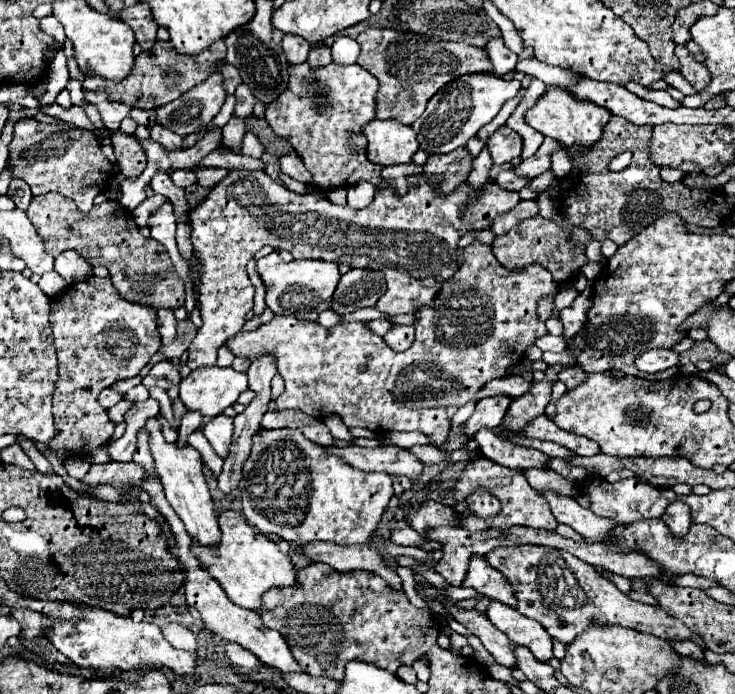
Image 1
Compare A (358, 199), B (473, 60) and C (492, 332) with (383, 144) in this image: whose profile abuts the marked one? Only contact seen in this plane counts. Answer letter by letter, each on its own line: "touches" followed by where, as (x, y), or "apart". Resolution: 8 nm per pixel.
A: apart
B: touches (393, 120)
C: apart

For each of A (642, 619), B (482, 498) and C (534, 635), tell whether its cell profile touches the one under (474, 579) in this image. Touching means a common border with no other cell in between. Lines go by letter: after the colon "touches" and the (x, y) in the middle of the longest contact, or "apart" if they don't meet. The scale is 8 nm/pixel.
A: touches (504, 578)
B: apart
C: touches (503, 604)

